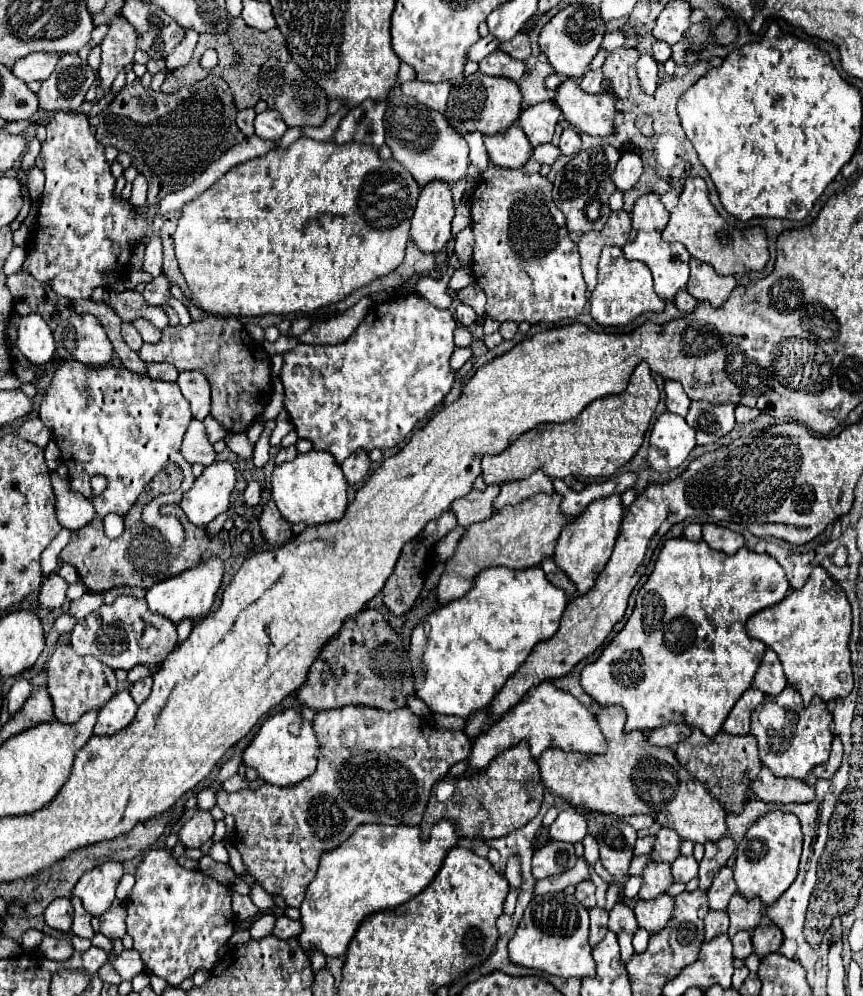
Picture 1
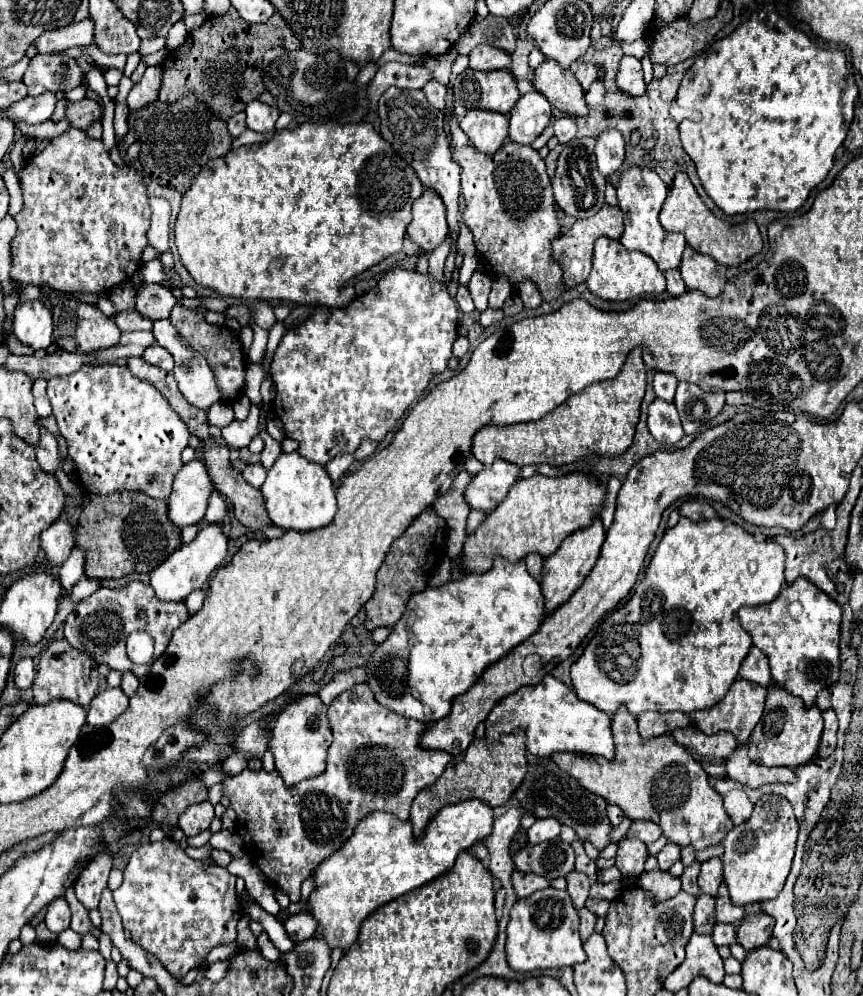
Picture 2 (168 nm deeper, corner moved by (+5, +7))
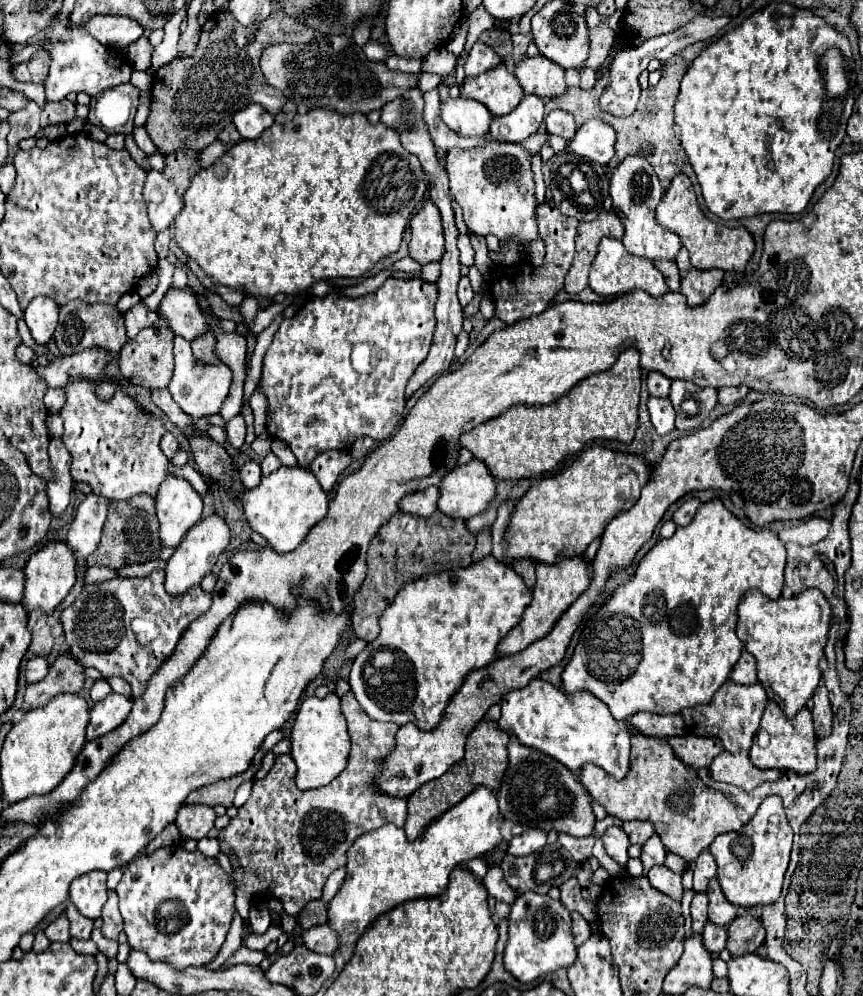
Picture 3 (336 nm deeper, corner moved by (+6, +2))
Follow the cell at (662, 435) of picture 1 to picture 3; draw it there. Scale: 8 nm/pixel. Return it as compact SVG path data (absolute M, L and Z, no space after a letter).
M649 398L647 402L651 424L655 426L657 434L669 434L675 428L675 412L667 398Z

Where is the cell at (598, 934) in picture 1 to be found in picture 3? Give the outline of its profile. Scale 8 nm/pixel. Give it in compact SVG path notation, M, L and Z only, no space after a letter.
M577 912L571 914L571 918L573 918L573 936L575 936L575 944L581 946L581 944L585 944L585 940L591 938L589 922L583 920L583 916L579 916Z

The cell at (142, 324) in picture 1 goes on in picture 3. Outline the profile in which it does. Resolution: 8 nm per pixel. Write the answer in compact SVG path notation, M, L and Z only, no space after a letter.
M175 336L173 338L173 350L175 350L175 370L173 378L169 382L169 390L173 394L173 400L179 404L179 408L193 418L211 416L221 410L223 400L227 398L229 384L231 384L231 370L225 364L203 364L195 360L191 346L185 338Z

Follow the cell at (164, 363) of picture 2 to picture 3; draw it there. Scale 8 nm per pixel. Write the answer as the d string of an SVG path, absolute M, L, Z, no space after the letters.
M157 320L153 326L139 332L137 338L127 340L121 350L121 374L131 384L139 384L145 388L165 388L173 374L173 332L167 328L165 320Z

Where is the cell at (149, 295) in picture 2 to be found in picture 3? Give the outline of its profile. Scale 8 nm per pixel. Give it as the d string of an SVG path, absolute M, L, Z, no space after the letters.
M170 287L157 308L157 316L167 320L169 328L185 340L193 340L201 332L207 332L205 318L197 308L195 294L191 290Z

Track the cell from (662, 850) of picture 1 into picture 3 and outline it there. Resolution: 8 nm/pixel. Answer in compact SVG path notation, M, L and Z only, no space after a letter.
M631 820L631 822L625 822L623 824L623 830L627 832L631 844L643 844L643 840L649 840L655 834L653 824L647 822L647 820Z

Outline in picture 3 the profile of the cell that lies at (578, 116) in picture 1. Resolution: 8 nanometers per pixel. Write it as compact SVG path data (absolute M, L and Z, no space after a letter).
M545 56L523 58L515 66L515 76L525 94L535 94L541 100L551 100L567 92L565 70Z

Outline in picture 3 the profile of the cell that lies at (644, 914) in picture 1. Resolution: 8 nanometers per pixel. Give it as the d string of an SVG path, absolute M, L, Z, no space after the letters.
M653 866L647 874L649 882L661 890L663 894L675 898L675 900L681 900L681 894L683 894L683 886L681 886L681 874L675 874L673 870L669 870L667 866Z

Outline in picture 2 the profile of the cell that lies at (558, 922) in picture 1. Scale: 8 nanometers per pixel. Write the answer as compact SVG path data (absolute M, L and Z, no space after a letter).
M554 887L518 899L510 909L506 933L508 933L506 939L508 965L520 973L528 973L534 969L560 969L568 965L572 967L576 963L584 963L586 959L578 935L578 913L572 907L568 893L558 891Z

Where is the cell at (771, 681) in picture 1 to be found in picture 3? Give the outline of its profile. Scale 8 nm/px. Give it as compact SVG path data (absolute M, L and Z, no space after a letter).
M745 650L739 658L739 662L735 664L737 668L733 668L731 672L731 680L737 684L753 684L757 682L757 664L755 658Z

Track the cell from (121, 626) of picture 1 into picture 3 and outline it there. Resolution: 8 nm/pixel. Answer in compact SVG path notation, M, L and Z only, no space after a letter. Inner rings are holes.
M157 568L145 578L113 578L103 584L85 586L79 598L61 614L65 640L75 660L87 668L97 668L103 678L119 676L127 680L133 698L143 694L151 674L171 656L187 624L197 620L211 606L211 594L205 594L201 586L191 588L183 596L169 596L163 580L165 574ZM133 618L151 618L159 626L159 636L151 644L141 646L131 630Z

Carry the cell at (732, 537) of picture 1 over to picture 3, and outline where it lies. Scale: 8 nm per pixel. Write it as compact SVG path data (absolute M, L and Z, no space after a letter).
M697 498L685 500L685 502L677 508L677 512L673 514L673 522L675 522L677 526L687 526L687 524L693 520L693 516L695 516L695 512L697 512L699 506L701 506L701 502L699 502Z

